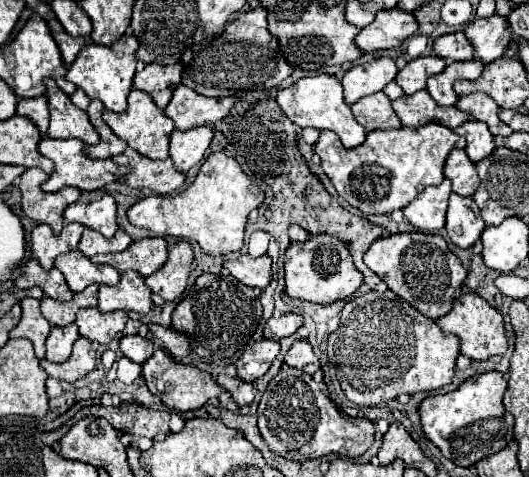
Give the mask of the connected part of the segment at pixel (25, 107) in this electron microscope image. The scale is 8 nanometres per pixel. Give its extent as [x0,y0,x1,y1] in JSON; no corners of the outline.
[16,97,48,137]

